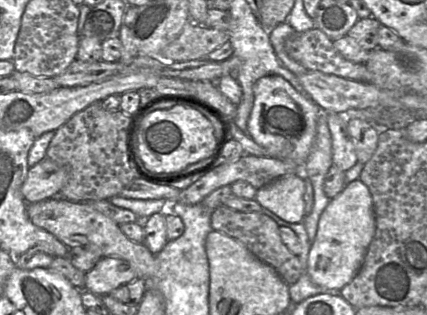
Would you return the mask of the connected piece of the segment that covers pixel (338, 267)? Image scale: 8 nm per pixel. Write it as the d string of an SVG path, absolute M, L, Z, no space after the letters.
M358 178L344 187L323 210L308 254L308 274L317 285L340 291L358 274L375 235L376 219L368 187Z

